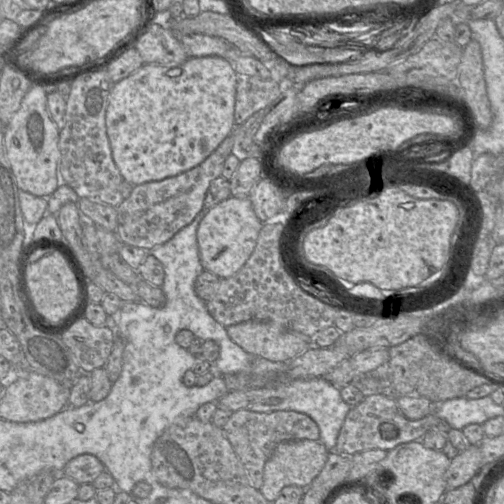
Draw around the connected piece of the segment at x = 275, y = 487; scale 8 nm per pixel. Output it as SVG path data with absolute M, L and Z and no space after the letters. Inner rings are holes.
M304 439L280 442L275 446L264 465L261 493L269 502L274 502L286 486L308 487L325 465L329 452L319 440Z

